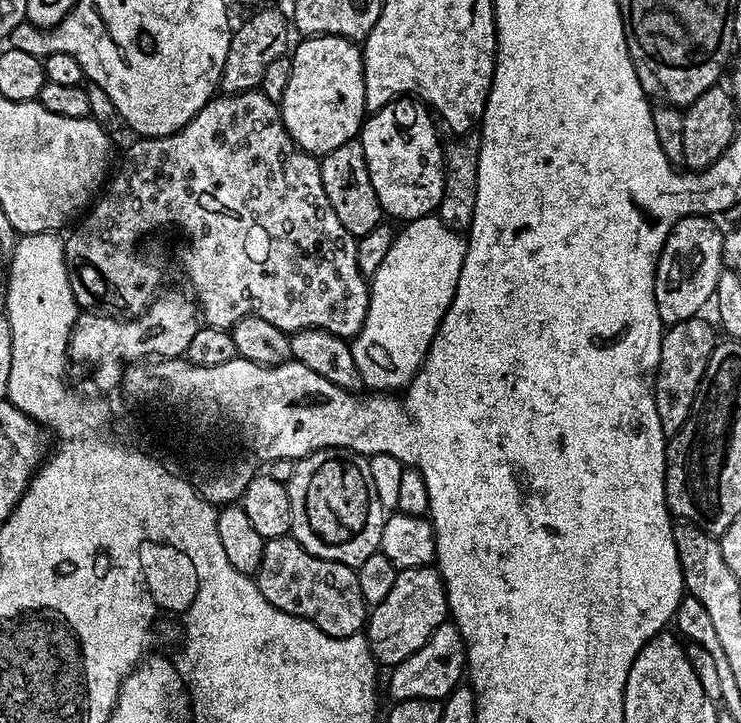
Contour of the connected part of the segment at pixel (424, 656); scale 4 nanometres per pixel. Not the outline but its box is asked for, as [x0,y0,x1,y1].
[388,622,466,701]

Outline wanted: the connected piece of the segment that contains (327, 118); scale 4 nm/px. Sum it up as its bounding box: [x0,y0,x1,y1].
[278,36,366,158]

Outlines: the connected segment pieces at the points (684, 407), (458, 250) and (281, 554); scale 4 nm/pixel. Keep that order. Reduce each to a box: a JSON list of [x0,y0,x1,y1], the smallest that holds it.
[[655,318,718,437],[350,214,467,394],[254,534,370,638]]

